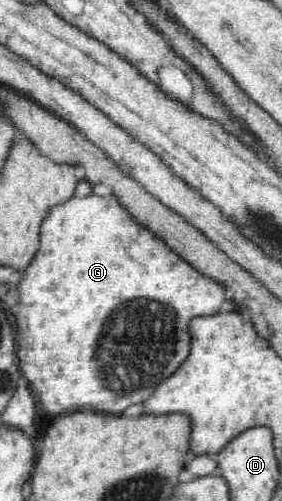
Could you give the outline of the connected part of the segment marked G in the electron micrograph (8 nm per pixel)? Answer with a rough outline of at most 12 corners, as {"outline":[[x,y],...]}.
{"outline":[[116,194],[55,205],[20,283],[44,413],[144,403],[227,286]]}

